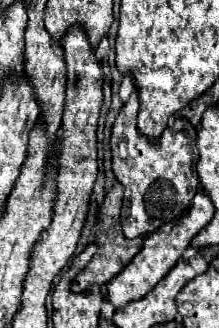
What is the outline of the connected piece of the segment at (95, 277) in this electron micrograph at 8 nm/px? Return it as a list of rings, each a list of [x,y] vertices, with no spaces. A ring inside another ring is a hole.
[[[115,182],[115,186],[107,192],[105,202],[103,202],[101,208],[99,208],[99,220],[103,222],[103,224],[97,224],[99,250],[95,252],[95,256],[93,256],[93,260],[87,264],[87,268],[81,270],[81,272],[75,276],[75,280],[73,280],[73,284],[71,284],[71,290],[73,290],[73,292],[83,292],[83,290],[87,290],[87,288],[93,286],[93,284],[107,284],[107,282],[109,282],[111,278],[115,278],[115,276],[133,260],[133,256],[141,250],[145,236],[133,238],[133,240],[127,240],[127,238],[123,236],[123,228],[121,228],[121,224],[119,224],[121,198],[123,198],[123,186],[121,186],[119,182]]]

